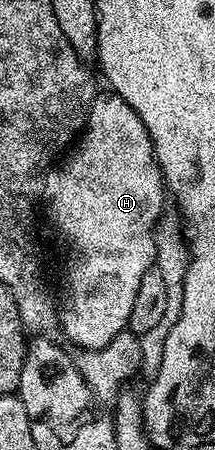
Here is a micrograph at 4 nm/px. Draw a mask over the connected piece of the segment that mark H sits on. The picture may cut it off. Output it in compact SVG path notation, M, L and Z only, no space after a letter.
M110 90L104 92L104 96L103 93L96 95L95 101L91 104L87 123L84 124L77 143L70 149L71 157L60 168L52 167L41 180L42 203L47 203L47 212L51 215L51 220L55 223L56 230L63 235L68 250L71 251L71 257L67 260L67 293L64 294L63 304L61 300L61 307L57 312L57 324L60 329L63 327L64 334L79 350L94 350L109 346L109 342L113 342L113 338L117 338L127 328L129 314L133 311L133 297L137 294L137 286L141 286L141 274L152 268L157 260L157 243L155 244L155 236L151 231L154 230L155 223L163 212L163 196L165 197L163 176L159 172L159 163L155 161L155 151L141 118L137 118L137 112L133 110L133 106L129 106L129 102L125 102L125 98L115 95Z

